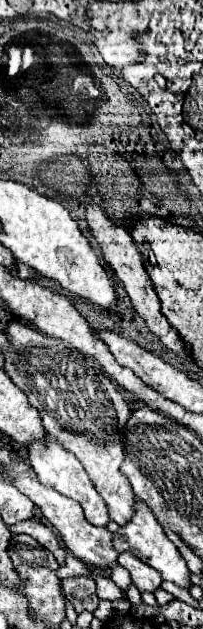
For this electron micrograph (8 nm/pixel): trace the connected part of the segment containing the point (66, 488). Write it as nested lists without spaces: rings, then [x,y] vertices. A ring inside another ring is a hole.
[[[45,437],[41,441],[31,441],[27,445],[29,449],[29,463],[33,467],[33,471],[39,475],[41,483],[51,483],[61,495],[75,499],[85,513],[85,519],[95,525],[95,527],[105,527],[109,523],[109,515],[105,511],[105,503],[101,503],[101,497],[97,495],[97,491],[93,491],[93,483],[89,483],[89,477],[85,475],[85,469],[81,467],[81,463],[77,461],[77,457],[67,451],[59,441],[55,441],[53,437]]]

